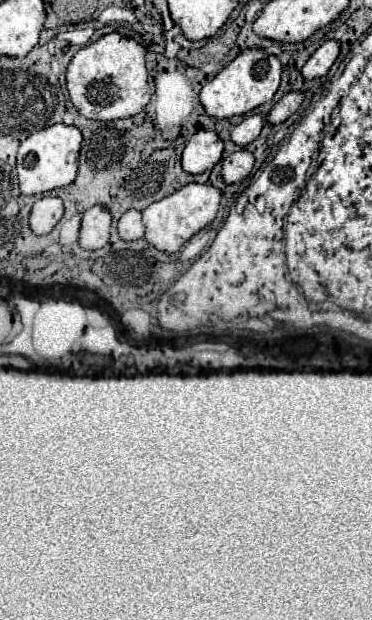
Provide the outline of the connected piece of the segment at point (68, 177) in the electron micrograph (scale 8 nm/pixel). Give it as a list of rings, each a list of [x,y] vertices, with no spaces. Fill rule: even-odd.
[[[58,123],[30,135],[20,145],[18,161],[16,161],[20,191],[24,195],[36,195],[70,185],[76,179],[76,171],[80,163],[80,145],[82,145],[82,133],[74,125]]]

